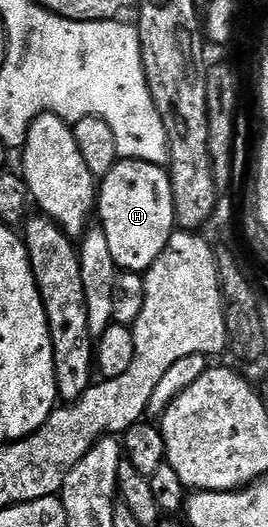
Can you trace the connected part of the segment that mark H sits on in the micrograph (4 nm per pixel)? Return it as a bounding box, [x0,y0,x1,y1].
[98,160,177,273]

